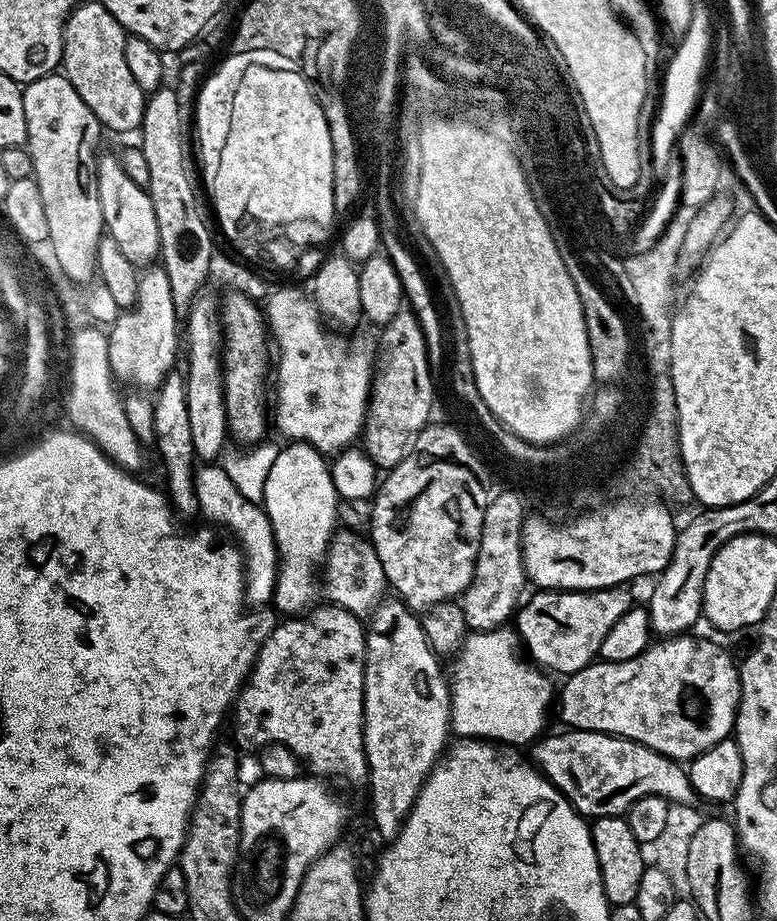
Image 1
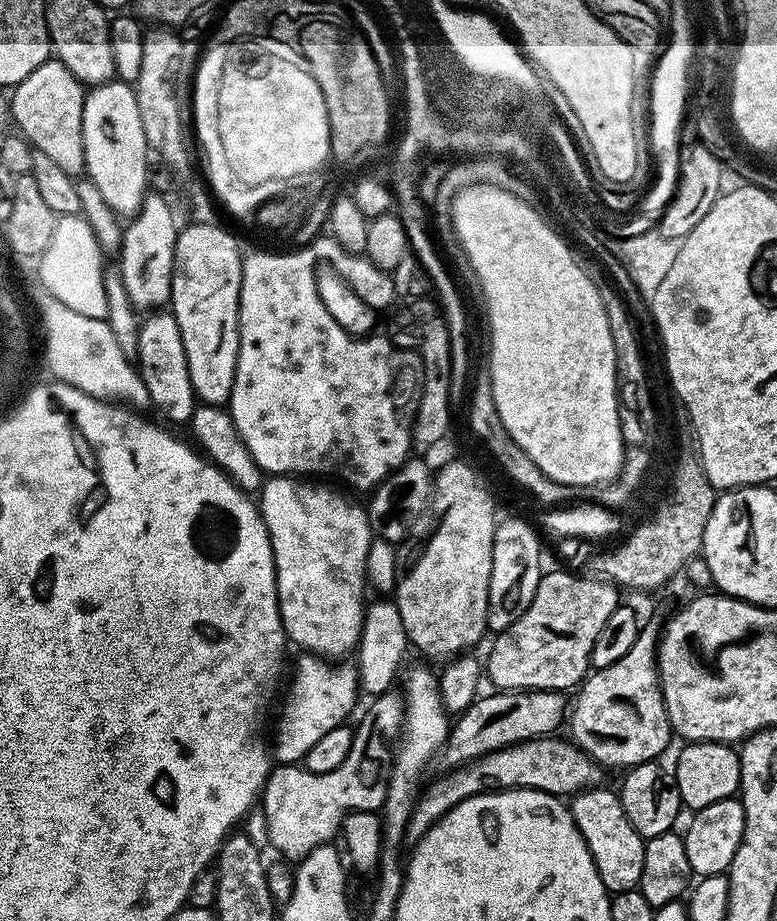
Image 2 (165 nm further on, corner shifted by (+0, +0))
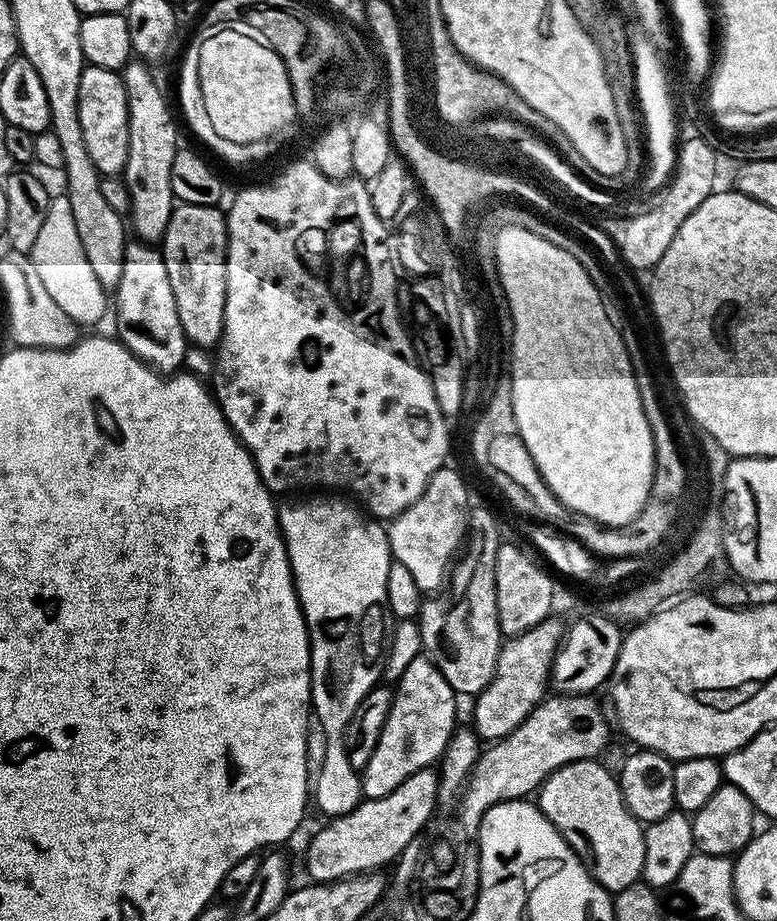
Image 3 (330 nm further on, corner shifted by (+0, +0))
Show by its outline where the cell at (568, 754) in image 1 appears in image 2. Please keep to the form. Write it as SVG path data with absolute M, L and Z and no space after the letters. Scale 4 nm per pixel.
M555 735L541 736L521 744L511 744L440 774L429 788L427 785L417 796L410 822L406 822L403 847L408 850L415 848L416 843L432 829L433 824L441 820L447 812L454 810L458 802L482 792L493 791L494 786L500 790L520 790L520 787L524 787L524 790L549 792L551 796L571 798L577 792L599 788L605 783L605 769L597 760L585 754L571 739L556 739Z

